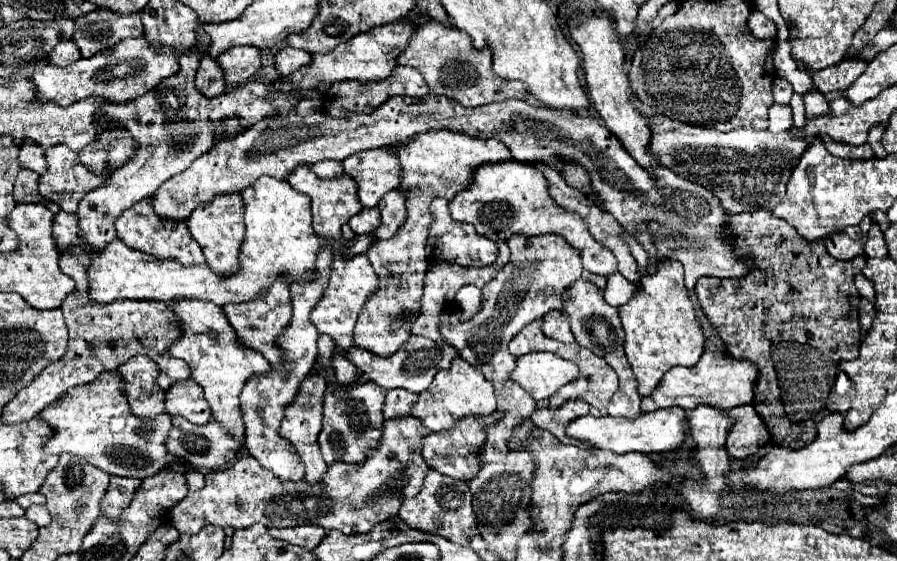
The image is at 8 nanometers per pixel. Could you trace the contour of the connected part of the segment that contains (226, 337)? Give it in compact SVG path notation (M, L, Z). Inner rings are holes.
M193 300L193 302L169 302L173 304L177 316L183 320L183 336L171 346L169 354L181 358L191 368L191 378L203 388L205 400L211 406L213 418L225 426L235 438L243 438L243 418L241 418L241 402L239 394L245 382L253 374L263 374L271 366L269 362L251 348L239 348L237 336L229 320L225 318L223 308L213 302Z

